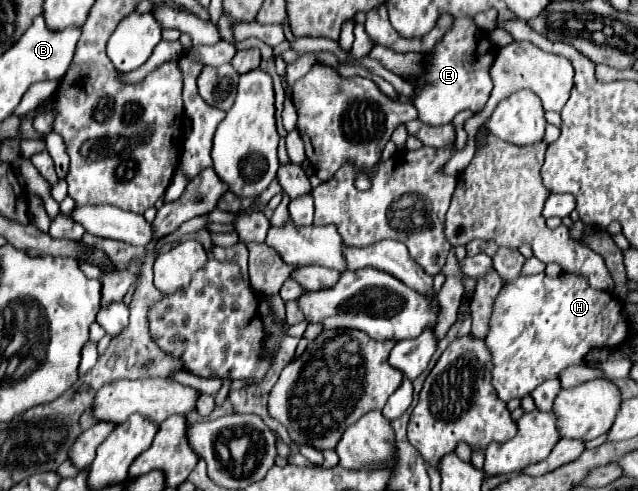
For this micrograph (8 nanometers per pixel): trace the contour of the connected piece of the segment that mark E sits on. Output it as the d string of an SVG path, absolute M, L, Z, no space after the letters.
M455 16L451 30L441 38L437 46L433 46L423 56L423 72L407 78L417 90L417 98L413 106L419 112L419 120L431 126L449 124L455 114L463 110L481 112L485 102L489 100L493 82L489 76L489 68L495 58L495 44L493 40L475 26L473 18L469 16Z

